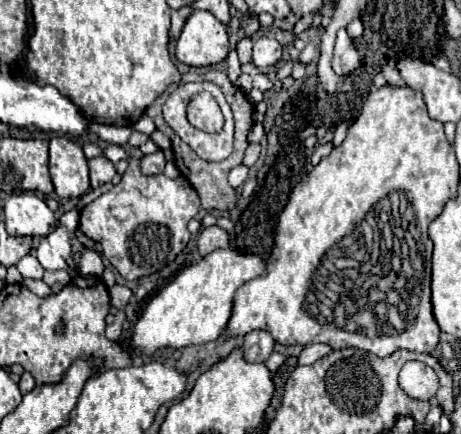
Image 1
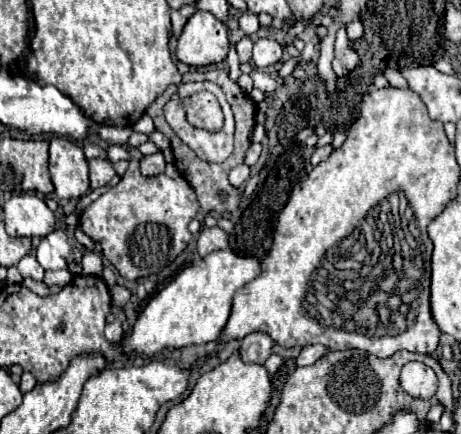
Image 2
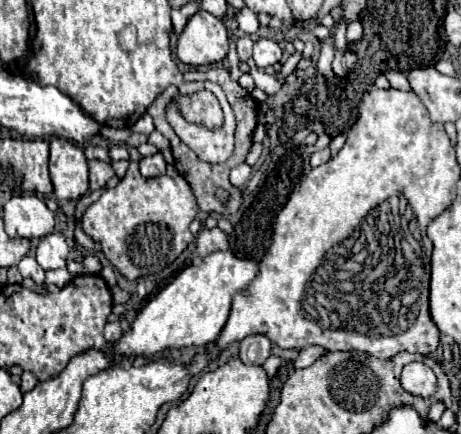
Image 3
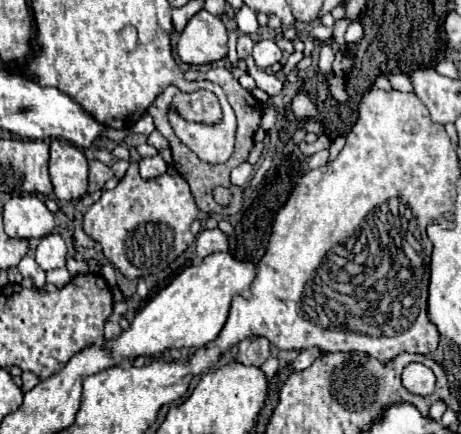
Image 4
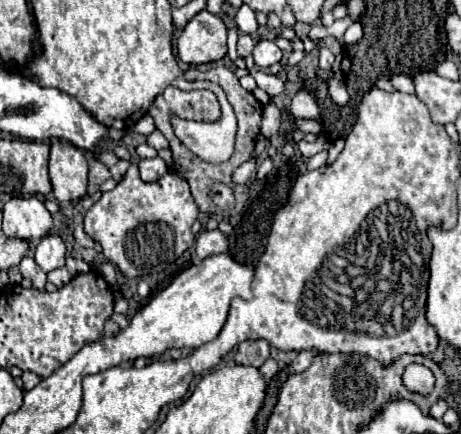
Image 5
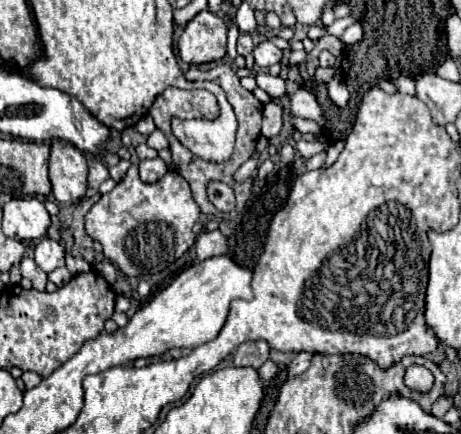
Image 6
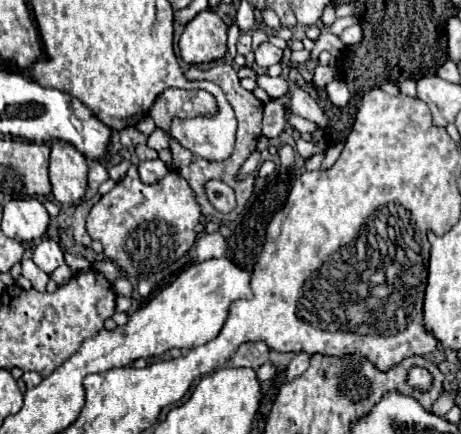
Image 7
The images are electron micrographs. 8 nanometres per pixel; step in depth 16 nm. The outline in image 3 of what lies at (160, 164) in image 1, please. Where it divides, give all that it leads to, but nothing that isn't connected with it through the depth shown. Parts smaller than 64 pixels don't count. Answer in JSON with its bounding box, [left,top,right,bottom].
[140,154,166,178]

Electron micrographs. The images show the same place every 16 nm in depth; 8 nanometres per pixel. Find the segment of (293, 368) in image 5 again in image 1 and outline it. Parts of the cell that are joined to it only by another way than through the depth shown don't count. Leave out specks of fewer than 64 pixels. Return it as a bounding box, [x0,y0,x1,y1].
[298,344,330,366]

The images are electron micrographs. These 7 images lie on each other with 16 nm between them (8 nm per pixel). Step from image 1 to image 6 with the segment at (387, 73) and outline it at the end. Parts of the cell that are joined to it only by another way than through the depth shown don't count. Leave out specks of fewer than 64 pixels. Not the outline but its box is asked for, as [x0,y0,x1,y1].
[394,78,416,96]

